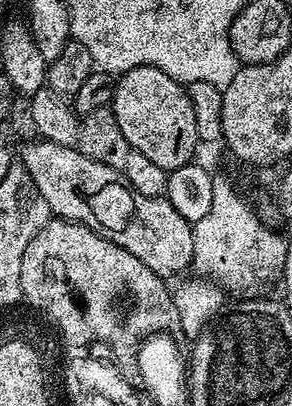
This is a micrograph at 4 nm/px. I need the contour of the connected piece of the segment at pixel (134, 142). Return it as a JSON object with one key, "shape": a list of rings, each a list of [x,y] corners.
{"shape":[[[135,66],[135,70],[127,70],[116,77],[111,107],[119,122],[119,130],[123,130],[123,138],[127,138],[132,151],[143,154],[148,161],[155,162],[166,173],[194,163],[196,156],[193,155],[199,149],[199,141],[195,130],[195,110],[191,110],[191,98],[186,85],[163,74],[163,70],[155,66]]]}

